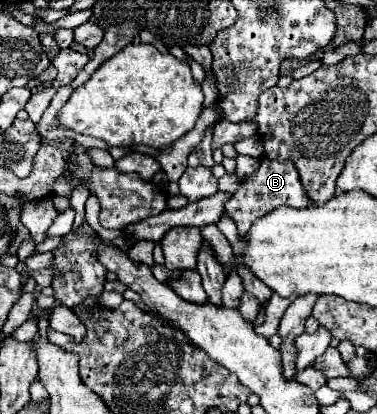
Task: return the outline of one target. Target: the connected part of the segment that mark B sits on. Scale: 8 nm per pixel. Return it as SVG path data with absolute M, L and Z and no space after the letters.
M262 160L260 168L252 176L242 180L240 188L226 202L226 214L236 222L240 236L246 236L254 220L266 216L268 212L272 212L276 206L282 206L282 204L292 208L304 208L304 206L310 206L312 200L308 200L308 194L304 192L304 186L300 184L300 176L292 162Z

